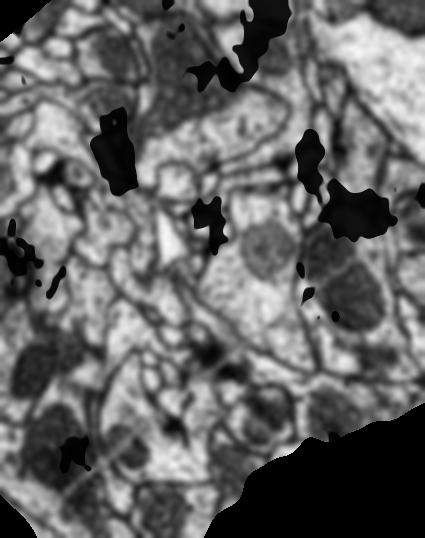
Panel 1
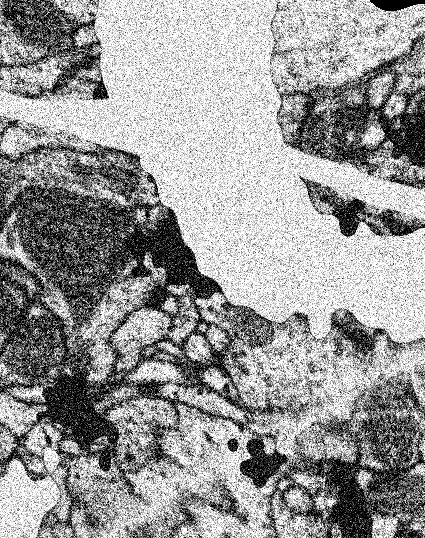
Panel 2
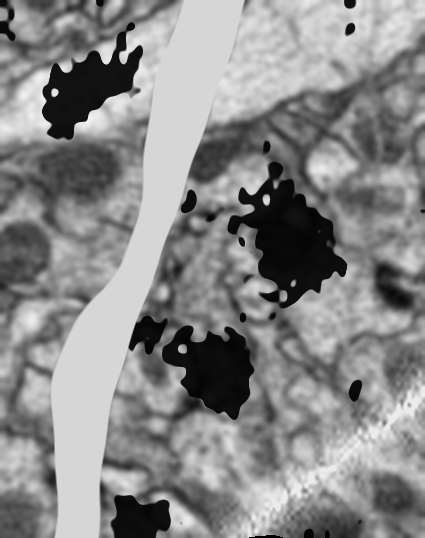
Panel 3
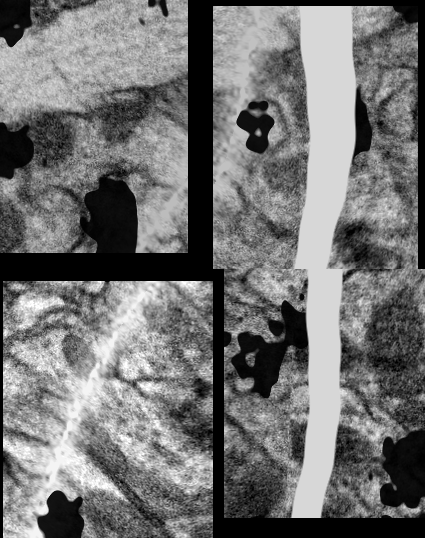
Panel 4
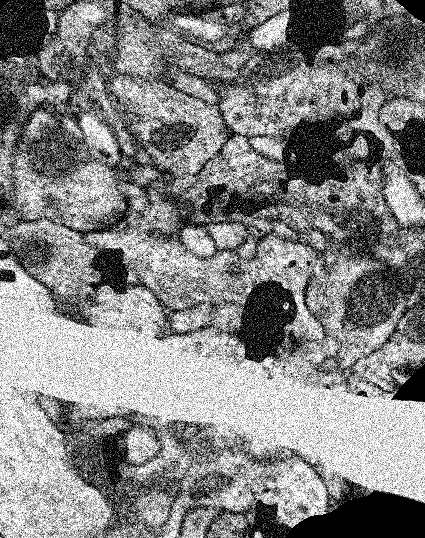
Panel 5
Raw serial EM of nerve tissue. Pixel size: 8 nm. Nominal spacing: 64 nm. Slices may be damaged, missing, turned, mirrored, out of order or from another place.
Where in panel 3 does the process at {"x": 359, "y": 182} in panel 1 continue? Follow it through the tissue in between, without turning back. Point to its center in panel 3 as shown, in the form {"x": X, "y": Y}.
{"x": 300, "y": 132}

